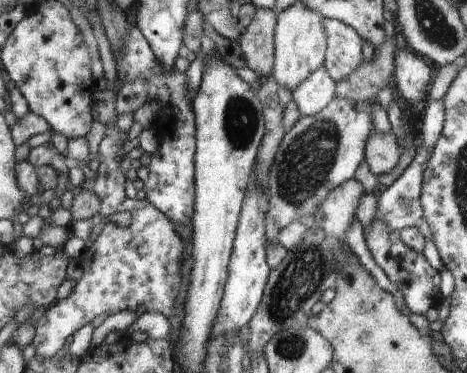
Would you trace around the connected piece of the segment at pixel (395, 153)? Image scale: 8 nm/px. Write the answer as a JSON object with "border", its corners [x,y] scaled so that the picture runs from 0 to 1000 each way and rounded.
{"border":[[[839,349],[833,357],[801,351],[782,383],[782,432],[790,440],[794,464],[807,475],[842,458],[854,437],[859,413]]]}

